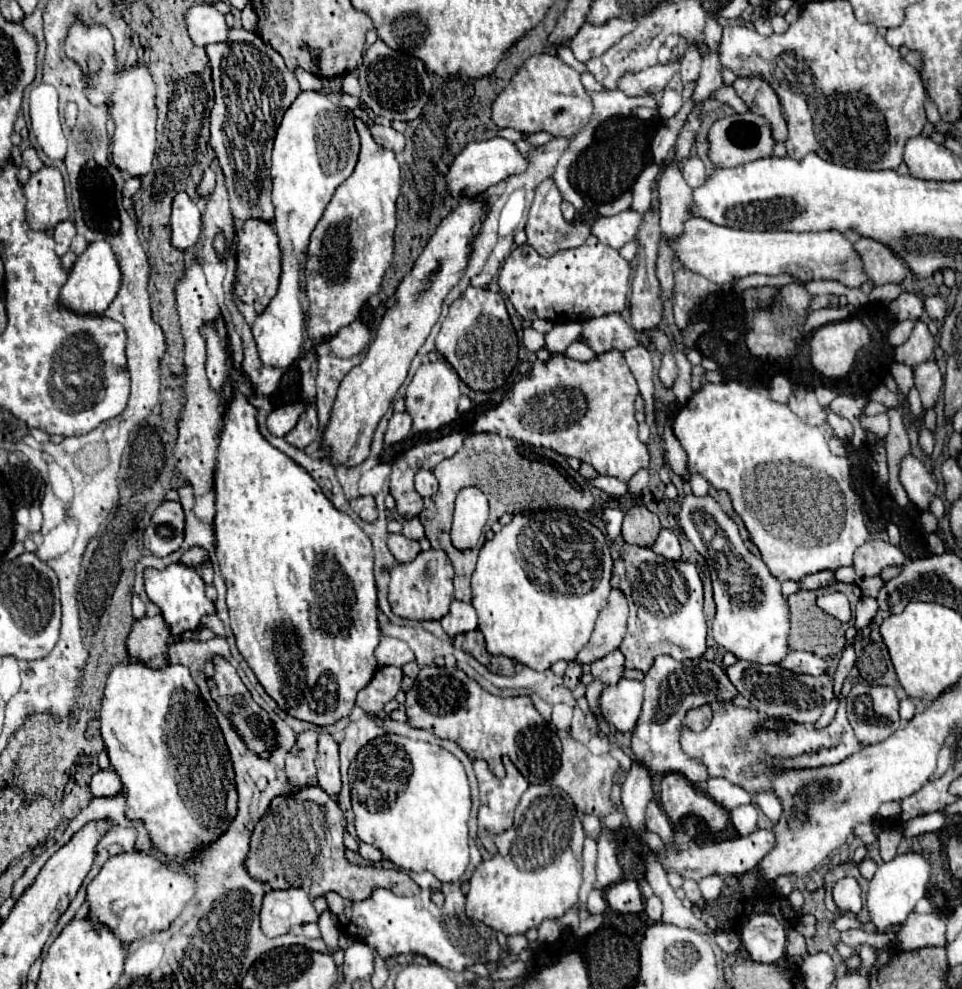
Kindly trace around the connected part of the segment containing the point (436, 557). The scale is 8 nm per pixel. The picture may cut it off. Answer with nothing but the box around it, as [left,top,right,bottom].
[388,548,454,620]

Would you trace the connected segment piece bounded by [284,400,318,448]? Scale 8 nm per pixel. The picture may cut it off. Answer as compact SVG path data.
M308 400L308 410L300 416L294 430L290 430L284 438L288 444L296 448L306 448L310 442L314 442L318 436L318 418L316 418L316 406L312 400Z

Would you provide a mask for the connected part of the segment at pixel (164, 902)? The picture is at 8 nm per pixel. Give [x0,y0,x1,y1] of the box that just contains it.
[86,852,194,944]

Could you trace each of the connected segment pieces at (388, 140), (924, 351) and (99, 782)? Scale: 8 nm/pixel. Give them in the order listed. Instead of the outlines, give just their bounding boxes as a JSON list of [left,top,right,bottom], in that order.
[[370,124,404,154],[894,320,936,366],[90,770,122,798]]

